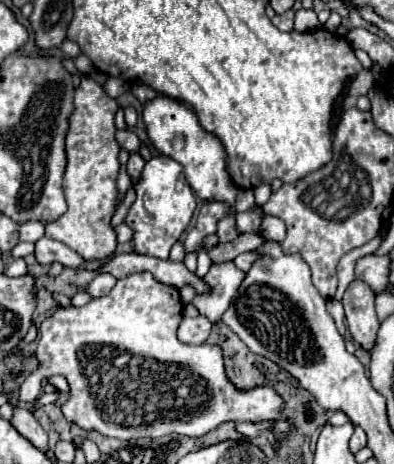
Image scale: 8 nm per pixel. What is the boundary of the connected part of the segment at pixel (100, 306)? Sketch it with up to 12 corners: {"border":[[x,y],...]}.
{"border":[[117,279],[39,327],[63,415],[121,441],[275,419],[281,397],[183,345],[179,291]]}

